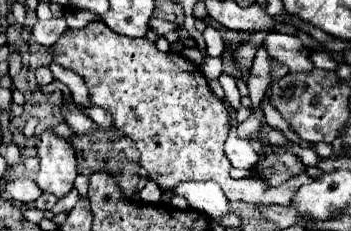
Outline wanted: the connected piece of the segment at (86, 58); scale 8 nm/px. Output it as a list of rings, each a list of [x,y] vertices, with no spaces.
[[[96,20],[80,30],[68,28],[50,48],[50,56],[56,64],[84,78],[92,104],[108,110],[114,126],[134,140],[140,152],[140,166],[162,190],[170,190],[182,180],[214,180],[228,200],[288,206],[294,190],[310,182],[310,176],[304,172],[292,176],[282,186],[270,186],[259,177],[230,178],[230,160],[224,154],[230,126],[226,108],[210,92],[198,66],[182,54],[160,52],[156,42],[146,36],[118,36],[102,20]]]

